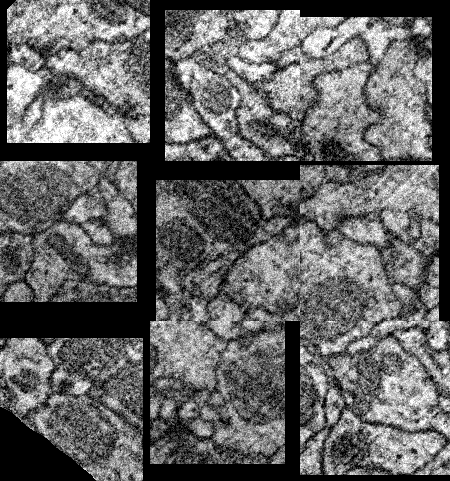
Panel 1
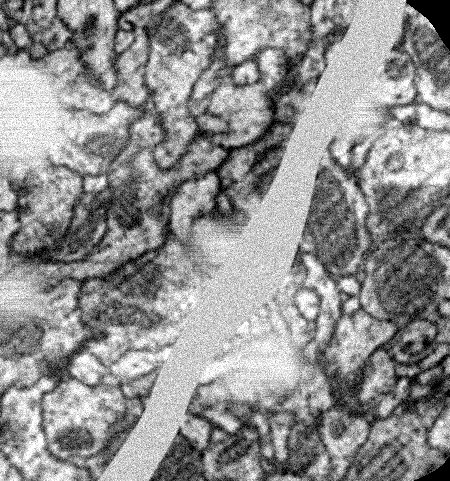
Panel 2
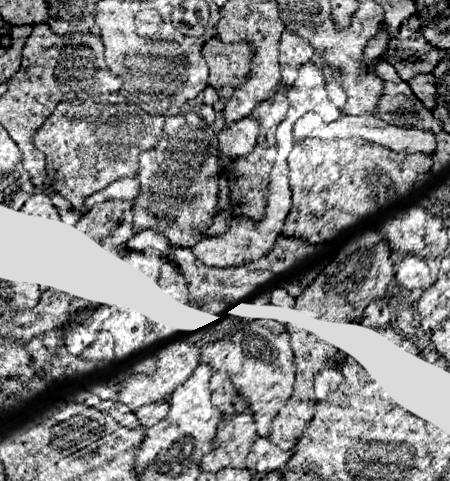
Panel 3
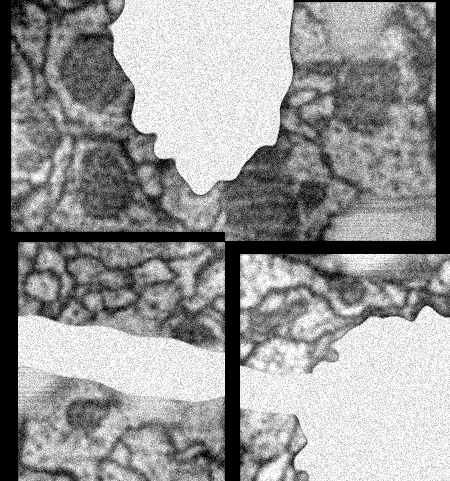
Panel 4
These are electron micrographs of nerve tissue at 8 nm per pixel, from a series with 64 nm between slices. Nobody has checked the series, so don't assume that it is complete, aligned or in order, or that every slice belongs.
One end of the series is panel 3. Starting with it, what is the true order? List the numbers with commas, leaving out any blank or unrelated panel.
3, 2, 1, 4

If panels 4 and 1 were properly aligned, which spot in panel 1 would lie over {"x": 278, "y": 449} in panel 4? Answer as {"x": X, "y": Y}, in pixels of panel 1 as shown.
{"x": 300, "y": 58}

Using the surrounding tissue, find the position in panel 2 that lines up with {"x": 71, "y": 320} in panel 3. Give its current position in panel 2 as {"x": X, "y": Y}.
{"x": 289, "y": 68}

